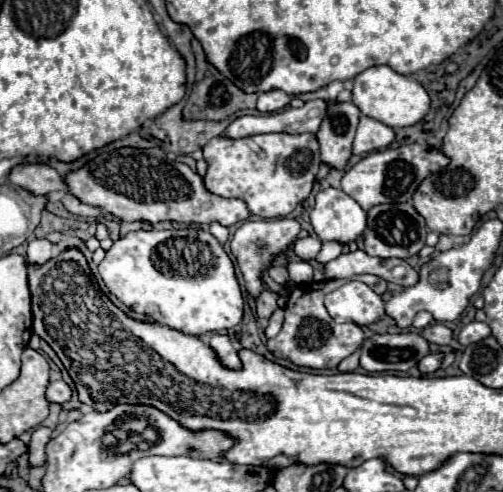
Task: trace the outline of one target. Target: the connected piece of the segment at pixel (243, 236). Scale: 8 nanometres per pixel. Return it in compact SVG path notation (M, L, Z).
M267 219L267 221L243 221L241 227L235 231L233 241L231 241L231 253L239 263L239 269L245 277L245 285L247 291L253 295L259 295L263 291L263 281L259 279L259 273L263 269L269 267L271 259L281 253L287 251L289 243L295 241L297 233L301 231L299 223L295 219Z

